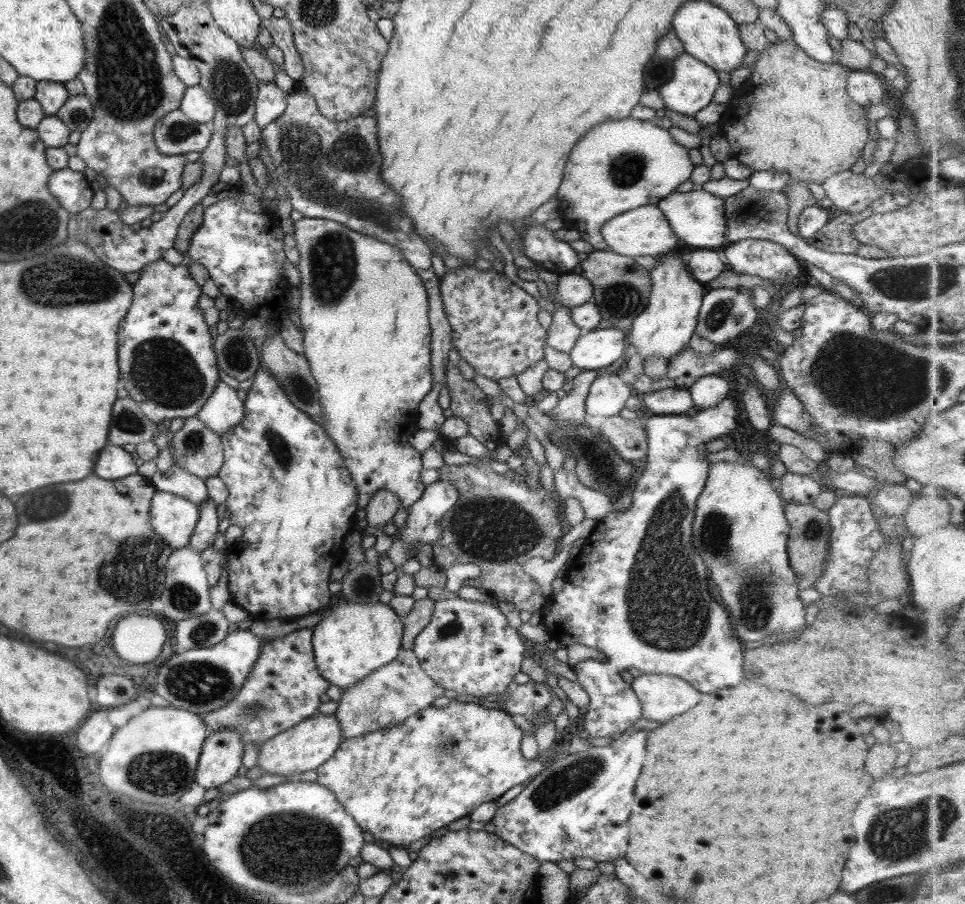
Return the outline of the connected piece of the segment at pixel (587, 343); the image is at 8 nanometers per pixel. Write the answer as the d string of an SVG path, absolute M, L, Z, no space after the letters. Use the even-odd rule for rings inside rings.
M616 328L595 329L581 336L569 353L573 366L598 371L611 366L629 349L626 332Z

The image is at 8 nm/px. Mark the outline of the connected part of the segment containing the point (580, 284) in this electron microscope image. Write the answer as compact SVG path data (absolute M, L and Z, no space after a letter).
M574 272L560 274L556 290L560 294L562 306L569 309L591 301L594 292L592 283L582 274L578 275Z

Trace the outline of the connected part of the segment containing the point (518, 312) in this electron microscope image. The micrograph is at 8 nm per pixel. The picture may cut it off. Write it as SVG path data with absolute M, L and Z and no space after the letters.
M475 265L446 267L444 276L440 277L440 297L452 330L451 344L480 376L497 382L501 378L518 376L545 358L548 332L538 322L540 305L536 298L512 282L504 272L498 272L494 268L482 270Z

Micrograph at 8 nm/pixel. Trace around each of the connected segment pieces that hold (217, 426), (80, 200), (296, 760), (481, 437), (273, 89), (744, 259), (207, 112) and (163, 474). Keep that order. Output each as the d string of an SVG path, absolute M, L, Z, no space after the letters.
M219 379L218 387L204 404L197 416L218 435L228 432L232 426L240 424L244 418L245 402L237 396L237 390Z
M70 167L53 171L47 182L49 191L70 214L91 208L93 192L83 172Z
M318 713L261 744L256 765L260 770L264 770L264 773L278 774L278 776L316 770L328 758L332 758L332 754L338 750L342 741L340 721L336 721L336 715Z
M448 361L445 365L446 383L452 398L450 410L454 417L468 424L468 434L477 438L488 450L495 451L505 440L499 422L494 420L489 409L489 396L468 380L457 366Z
M259 82L255 104L254 121L264 129L271 121L276 120L287 106L287 94L276 85L276 82Z
M746 238L727 244L723 251L732 274L750 274L764 280L794 283L800 278L800 262L785 246L772 240Z
M198 84L187 87L179 109L194 122L211 125L215 115L212 97Z
M170 446L159 450L155 461L156 472L150 479L158 492L168 492L187 498L199 507L208 500L209 496L204 480L190 474L188 470L176 466Z

